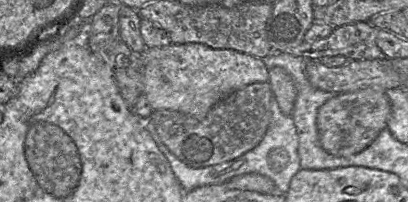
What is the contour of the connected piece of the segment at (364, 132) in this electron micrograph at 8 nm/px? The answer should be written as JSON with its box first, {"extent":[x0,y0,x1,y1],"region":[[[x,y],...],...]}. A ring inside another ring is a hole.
{"extent":[317,88,391,157],"region":[[[365,88],[336,94],[318,110],[317,129],[322,148],[331,155],[347,157],[368,147],[387,127],[391,104],[385,90]]]}

